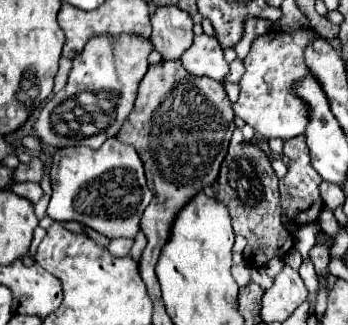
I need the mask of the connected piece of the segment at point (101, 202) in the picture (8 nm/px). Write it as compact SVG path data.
M108 139L100 149L58 149L52 157L52 197L46 215L54 221L78 221L108 239L134 239L140 219L152 199L144 167L134 147Z

